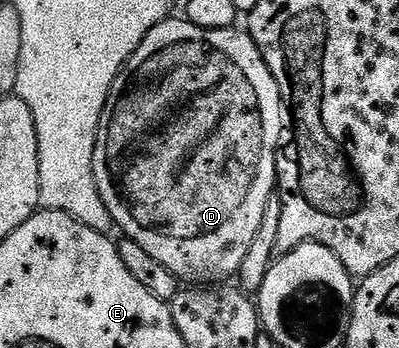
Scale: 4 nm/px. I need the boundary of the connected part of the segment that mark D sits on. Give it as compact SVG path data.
M185 17L174 18L166 18L148 32L136 53L132 53L132 57L122 66L122 71L112 85L98 126L98 140L94 150L94 180L100 189L104 205L108 205L108 213L112 213L115 228L119 232L123 231L121 234L125 238L136 241L136 245L156 257L156 261L160 261L160 265L164 265L164 269L168 269L183 284L222 285L237 276L244 256L252 246L252 237L256 237L256 229L260 229L260 221L264 221L268 197L275 194L280 166L278 138L282 135L284 100L276 85L276 77L272 77L254 38L245 30L209 31L192 25Z

